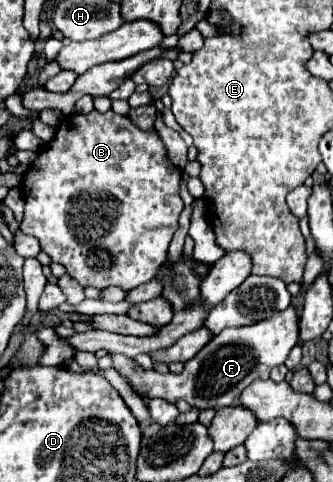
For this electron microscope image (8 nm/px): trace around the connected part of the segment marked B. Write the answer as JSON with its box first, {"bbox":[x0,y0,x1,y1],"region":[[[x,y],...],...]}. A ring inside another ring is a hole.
{"bbox":[20,111,184,291],"region":[[[92,111],[90,115],[76,115],[68,117],[60,123],[56,137],[40,151],[38,159],[30,165],[28,173],[24,175],[24,193],[26,193],[26,207],[24,207],[24,219],[20,223],[20,229],[26,235],[32,235],[40,241],[40,247],[46,255],[50,255],[52,261],[60,263],[68,275],[72,275],[82,287],[94,287],[98,291],[106,289],[106,287],[120,287],[124,291],[130,291],[142,283],[148,283],[156,277],[156,271],[160,269],[160,265],[166,261],[166,253],[168,253],[168,245],[172,241],[174,231],[178,229],[178,217],[180,211],[184,209],[184,203],[178,195],[178,185],[180,185],[180,169],[168,159],[166,155],[166,147],[160,139],[160,135],[156,131],[140,131],[128,117],[124,115],[116,115],[114,111],[108,113],[98,113]]]}

